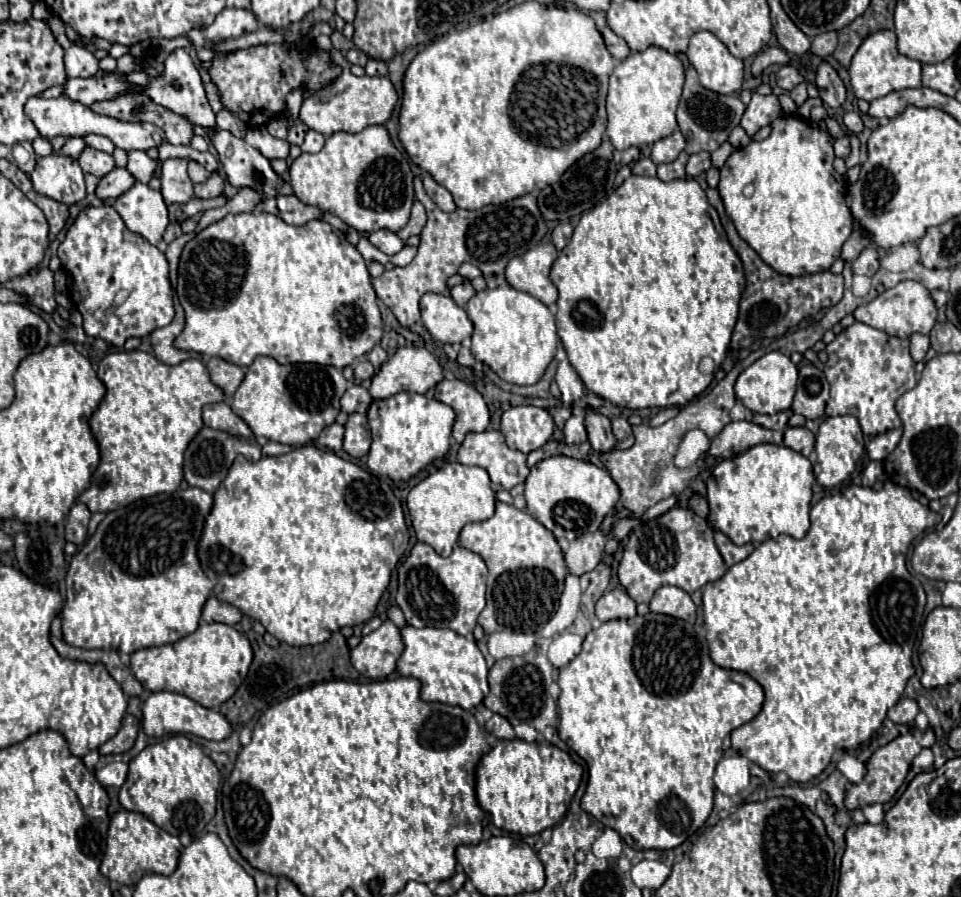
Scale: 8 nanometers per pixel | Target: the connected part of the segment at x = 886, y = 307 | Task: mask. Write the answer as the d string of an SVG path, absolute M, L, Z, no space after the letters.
M903 280L895 288L889 288L883 294L879 294L869 304L859 306L853 312L853 316L857 322L863 322L877 330L883 330L889 336L911 338L913 334L929 334L931 332L931 328L935 326L935 320L937 320L937 306L935 306L935 300L931 298L931 292L923 284L919 284L915 280Z

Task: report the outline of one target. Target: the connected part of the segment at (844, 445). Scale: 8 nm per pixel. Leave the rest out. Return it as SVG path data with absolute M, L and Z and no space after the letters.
M835 416L835 418L827 418L817 434L817 442L815 442L815 464L813 464L813 472L817 478L817 484L821 486L837 486L841 482L845 482L851 472L855 470L859 458L865 452L865 440L863 440L863 432L859 428L859 420L855 420L855 416Z

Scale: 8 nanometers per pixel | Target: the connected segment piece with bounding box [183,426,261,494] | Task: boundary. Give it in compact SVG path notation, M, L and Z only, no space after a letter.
M203 428L187 446L185 452L185 464L183 464L183 472L185 472L185 480L189 482L189 486L197 486L203 488L209 494L215 494L219 484L225 480L233 460L243 454L247 456L247 460L259 460L261 458L261 444L253 438L239 438L239 436L231 436L227 432L221 430L213 430L213 428Z

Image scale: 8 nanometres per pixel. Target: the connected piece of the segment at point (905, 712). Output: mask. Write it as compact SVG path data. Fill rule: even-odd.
M901 698L901 700L889 710L887 716L889 716L895 724L911 724L917 714L919 714L917 702L911 700L911 698Z

